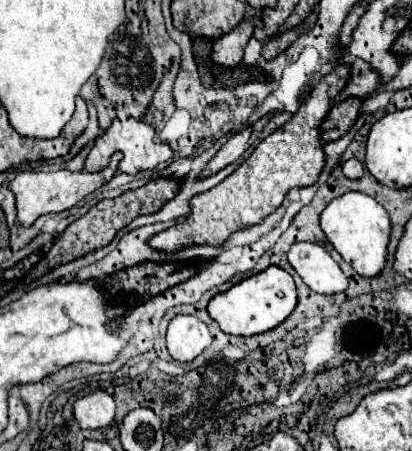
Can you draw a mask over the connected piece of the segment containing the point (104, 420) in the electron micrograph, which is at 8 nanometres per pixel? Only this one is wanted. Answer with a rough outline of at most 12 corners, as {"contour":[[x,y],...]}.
{"contour":[[98,389],[76,399],[82,429],[114,421],[114,399]]}

